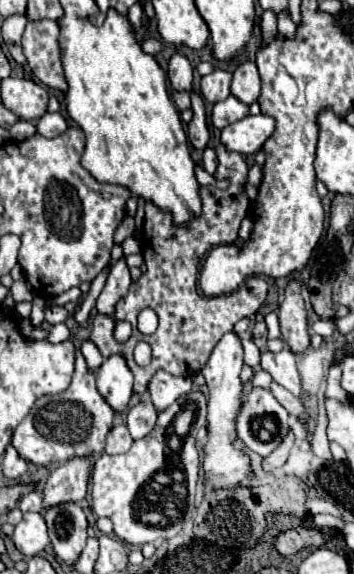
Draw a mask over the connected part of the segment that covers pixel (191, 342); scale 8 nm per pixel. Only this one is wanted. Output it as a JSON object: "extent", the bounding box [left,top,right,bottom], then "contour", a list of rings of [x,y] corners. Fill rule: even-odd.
{"extent":[91,144,269,394],"contour":[[[223,144],[217,146],[215,152],[217,152],[215,180],[229,178],[231,186],[227,190],[219,190],[215,186],[199,186],[203,210],[197,218],[181,226],[173,222],[173,216],[169,212],[163,212],[157,206],[153,206],[153,202],[149,202],[145,206],[143,236],[139,240],[141,254],[147,264],[147,272],[141,274],[141,278],[131,284],[129,294],[117,302],[117,310],[113,318],[99,314],[93,320],[91,342],[99,348],[103,358],[109,358],[113,354],[121,354],[125,358],[129,370],[135,376],[135,394],[143,394],[147,390],[149,378],[153,378],[157,370],[165,370],[177,376],[195,376],[209,360],[209,354],[213,352],[221,336],[233,330],[233,326],[241,318],[253,316],[267,298],[269,284],[259,276],[251,276],[237,290],[221,296],[205,296],[197,288],[199,258],[203,256],[203,252],[211,250],[213,246],[233,244],[239,232],[239,224],[249,210],[249,198],[245,194],[247,164],[243,156],[237,152],[229,152]],[[145,308],[155,310],[159,316],[159,326],[151,336],[145,336],[137,330],[137,316]],[[115,320],[129,320],[133,324],[133,336],[129,342],[117,344],[113,340]],[[141,340],[145,340],[153,348],[151,364],[143,368],[137,366],[133,360],[133,346]]]}

